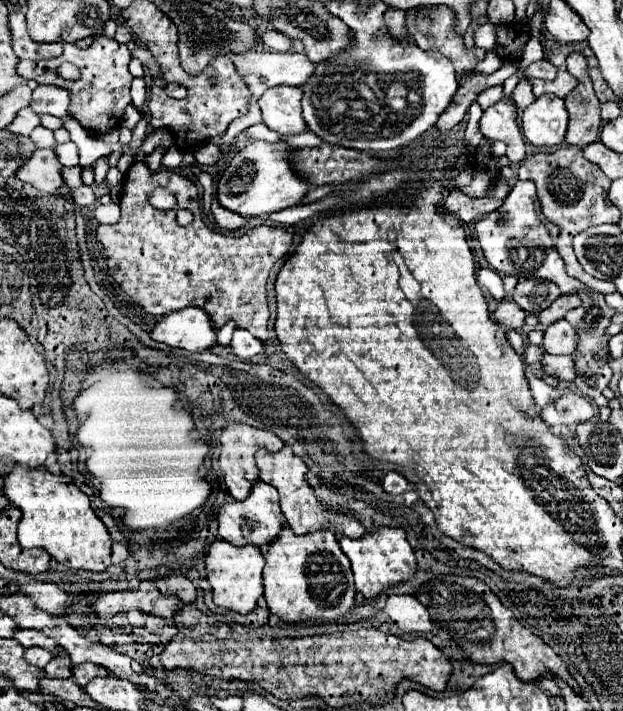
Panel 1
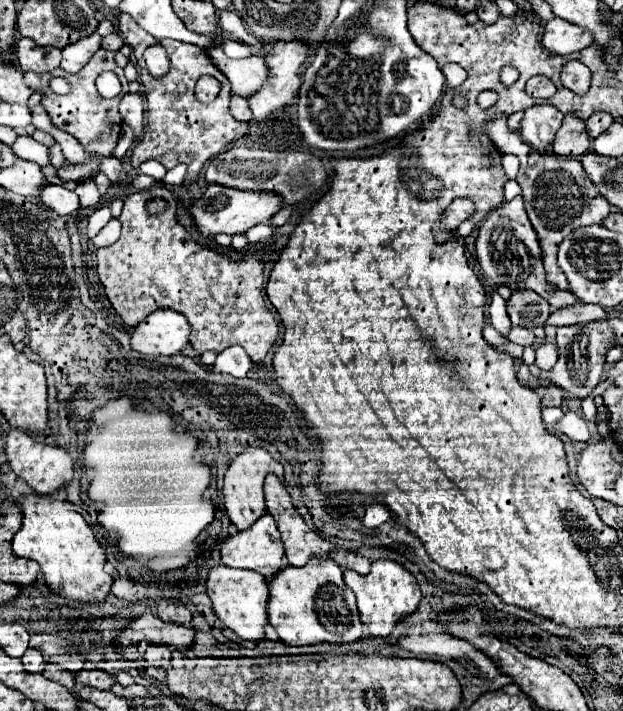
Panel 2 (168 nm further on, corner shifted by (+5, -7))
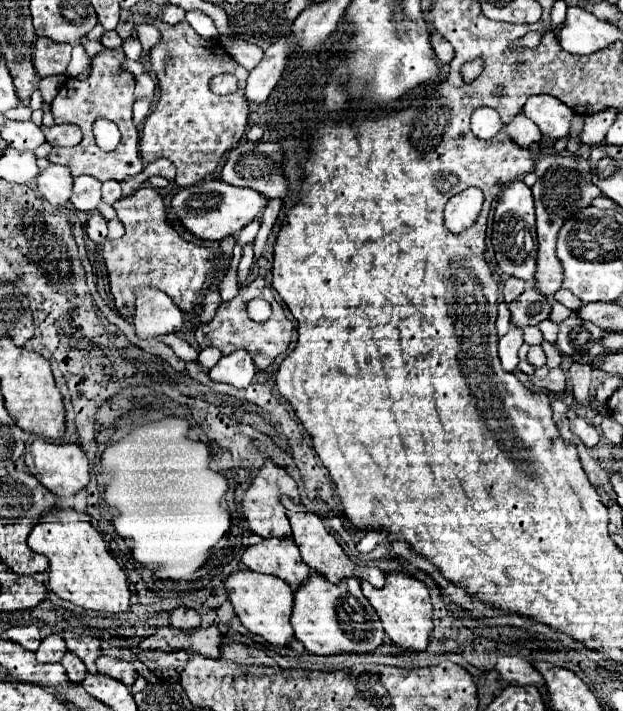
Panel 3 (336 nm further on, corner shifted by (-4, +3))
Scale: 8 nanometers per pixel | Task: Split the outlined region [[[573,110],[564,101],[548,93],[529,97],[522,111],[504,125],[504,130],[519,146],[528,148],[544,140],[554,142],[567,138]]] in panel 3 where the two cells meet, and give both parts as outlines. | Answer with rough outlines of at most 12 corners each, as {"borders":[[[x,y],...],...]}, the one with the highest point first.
{"borders":[[[548,93],[522,112],[548,141],[567,138],[573,110]],[[522,111],[504,130],[515,143],[528,148],[545,140],[539,127]]]}

